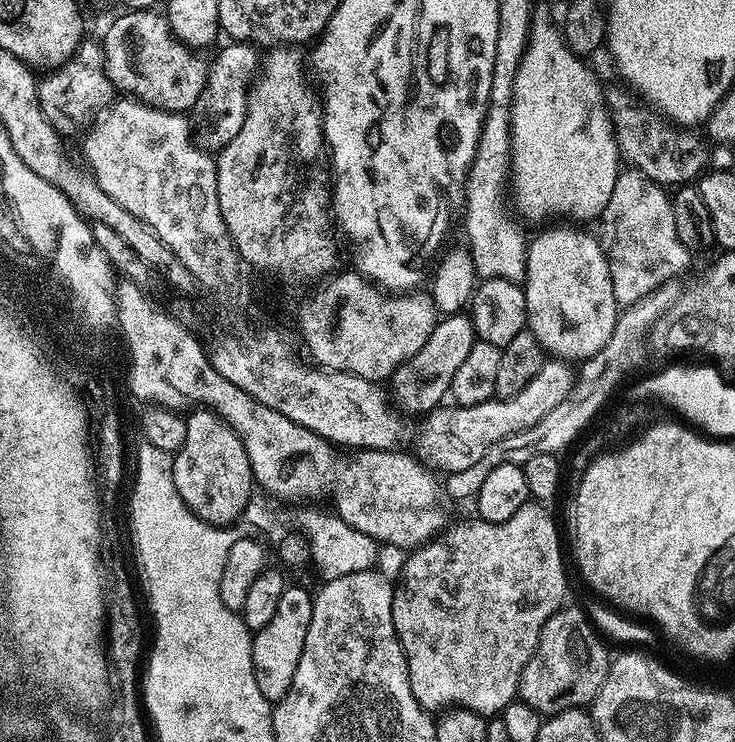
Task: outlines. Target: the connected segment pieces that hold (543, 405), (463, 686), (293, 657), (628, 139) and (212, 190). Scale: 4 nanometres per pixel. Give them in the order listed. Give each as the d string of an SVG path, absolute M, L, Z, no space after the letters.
M548 358L545 359L542 370L534 374L534 382L530 382L530 386L526 386L526 390L522 390L514 398L493 398L478 406L465 408L441 406L435 409L428 418L430 420L424 433L420 436L420 444L424 447L425 454L433 460L431 463L441 473L449 474L469 469L494 443L506 438L507 435L518 434L519 431L534 426L536 422L545 418L554 406L558 406L567 398L577 379L577 373L572 368L573 365L567 360Z
M529 502L522 506L522 510L518 510L518 514L506 518L506 522L501 524L491 524L476 518L473 519L473 524L462 524L452 529L446 536L441 535L440 544L429 542L407 553L408 561L405 562L404 569L400 572L400 581L395 581L394 584L392 613L394 614L396 637L400 640L406 658L410 690L425 712L436 714L441 710L467 710L478 716L492 718L503 713L504 708L517 699L522 670L526 662L530 662L538 646L544 624L565 603L564 591L568 588L568 580L564 577L564 556L560 553L560 532L556 529L551 514L544 508L547 507L543 503Z
M285 587L282 598L274 610L274 618L266 626L255 629L252 638L252 661L258 690L270 702L281 700L294 682L294 670L298 670L298 658L302 658L302 646L306 646L306 630L310 630L313 593L304 588Z
M610 84L604 90L605 104L611 114L612 127L617 131L616 145L619 147L621 159L627 165L642 170L648 178L664 188L684 186L695 181L708 166L706 164L710 146L707 139L701 133L700 135L694 133L697 131L689 127L676 125L673 121L666 119L659 111L648 105L631 87L622 86Z
M113 99L95 113L94 119L87 125L88 133L84 136L84 160L97 186L110 194L110 198L114 198L122 210L130 210L134 218L146 222L146 226L158 234L160 241L174 250L178 262L185 265L191 260L215 262L219 257L233 256L236 247L231 242L218 206L216 161L196 145L189 117L178 112L167 112L165 108L154 108L143 100L120 99L124 100Z

